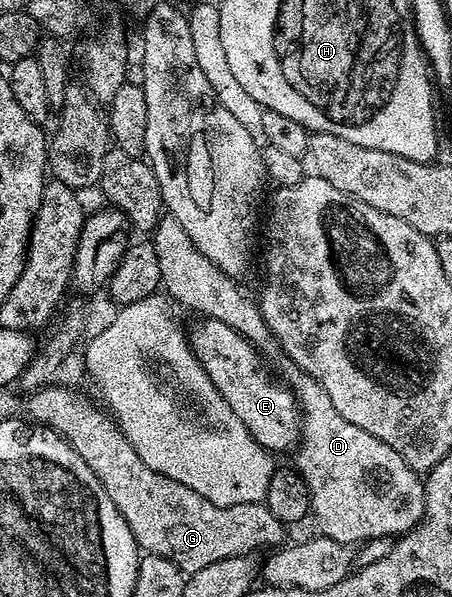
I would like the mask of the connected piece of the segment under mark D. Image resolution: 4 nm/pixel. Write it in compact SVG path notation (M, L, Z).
M291 364L285 365L283 381L287 383L293 394L296 395L296 404L300 408L300 441L295 447L296 462L294 469L302 476L302 480L306 480L306 488L310 488L310 500L312 501L311 517L316 517L316 526L321 535L330 540L338 540L343 546L355 547L361 542L369 542L372 538L380 536L390 536L396 538L403 536L412 530L420 522L420 517L424 511L424 478L417 471L410 468L410 464L406 464L406 460L402 456L398 456L398 452L394 452L394 448L390 448L390 444L382 444L382 440L378 440L378 436L370 436L370 432L365 432L363 428L358 428L358 424L350 424L350 420L345 420L338 412L338 408L334 408L334 404L330 404L330 396L326 396L326 392L316 380L314 380L305 370L299 370Z

